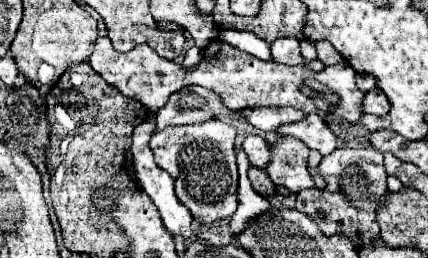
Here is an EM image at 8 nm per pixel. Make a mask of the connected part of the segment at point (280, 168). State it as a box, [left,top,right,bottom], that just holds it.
[267,136,315,192]

